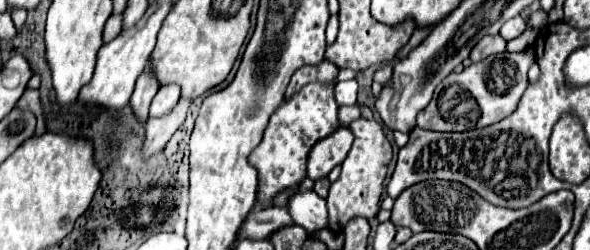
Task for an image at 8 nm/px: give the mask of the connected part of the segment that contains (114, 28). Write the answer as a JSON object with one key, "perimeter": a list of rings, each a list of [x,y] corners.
{"perimeter":[[[111,16],[103,30],[103,42],[111,42],[113,36],[117,36],[119,32],[121,32],[121,16]]]}

